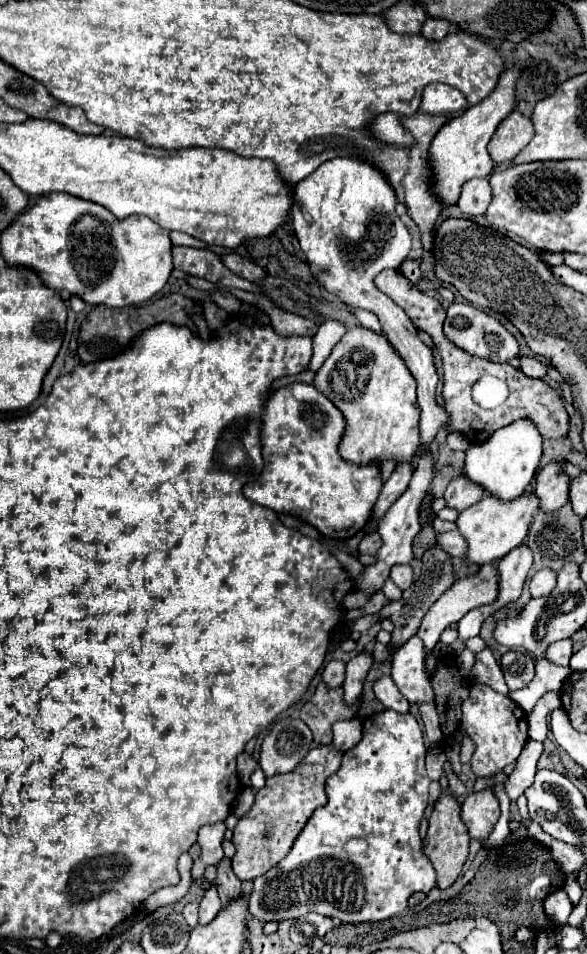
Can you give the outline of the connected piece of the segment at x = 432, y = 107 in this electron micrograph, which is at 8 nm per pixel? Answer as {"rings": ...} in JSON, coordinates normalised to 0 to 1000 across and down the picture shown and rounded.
{"rings":[[[729,88],[722,92],[716,115],[729,119],[770,119],[780,122],[794,111],[794,103],[784,94],[760,88]]]}

